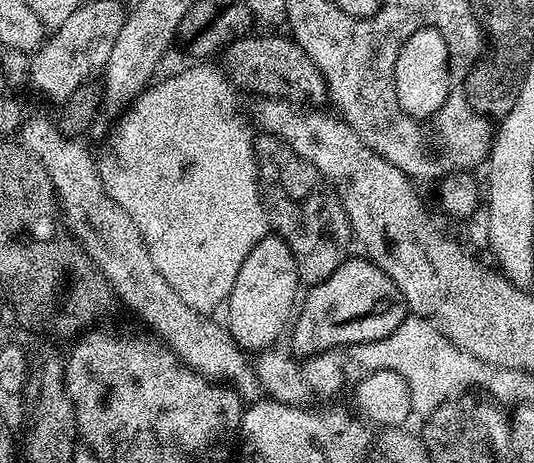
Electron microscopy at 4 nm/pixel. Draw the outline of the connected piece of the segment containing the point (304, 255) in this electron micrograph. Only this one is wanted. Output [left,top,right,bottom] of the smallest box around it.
[255,133,346,285]

